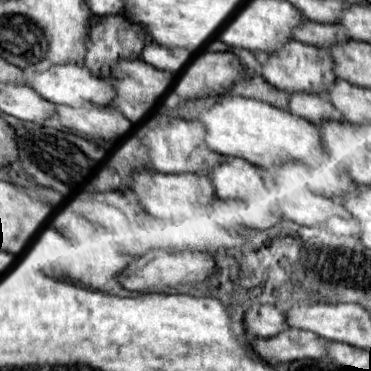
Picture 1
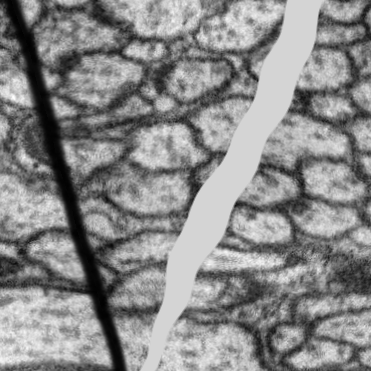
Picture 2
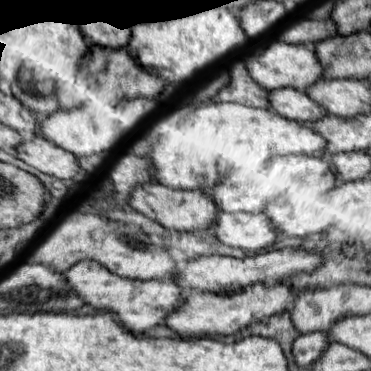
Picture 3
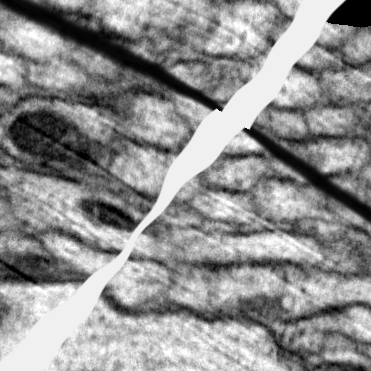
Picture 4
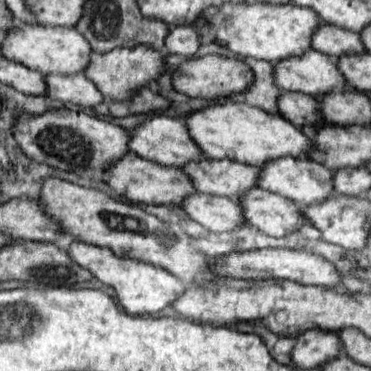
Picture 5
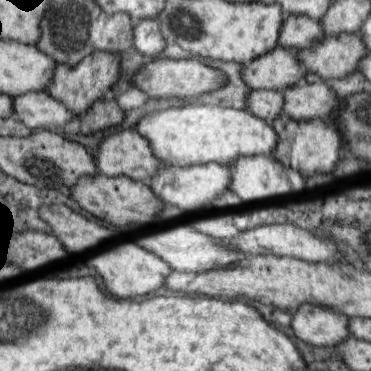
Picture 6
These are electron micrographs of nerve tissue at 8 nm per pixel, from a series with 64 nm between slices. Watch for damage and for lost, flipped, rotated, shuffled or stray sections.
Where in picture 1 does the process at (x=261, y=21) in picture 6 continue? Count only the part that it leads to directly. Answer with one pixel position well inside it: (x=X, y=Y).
(x=265, y=24)

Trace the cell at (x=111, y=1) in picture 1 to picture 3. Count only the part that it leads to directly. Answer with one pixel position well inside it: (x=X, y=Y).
(x=104, y=31)

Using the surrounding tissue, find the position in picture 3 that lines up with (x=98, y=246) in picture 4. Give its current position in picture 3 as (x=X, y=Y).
(x=125, y=275)

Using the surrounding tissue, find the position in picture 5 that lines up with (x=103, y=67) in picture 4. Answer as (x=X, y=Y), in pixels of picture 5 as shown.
(x=127, y=91)

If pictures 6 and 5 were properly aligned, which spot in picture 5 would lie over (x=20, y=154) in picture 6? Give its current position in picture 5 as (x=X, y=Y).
(x=37, y=126)

